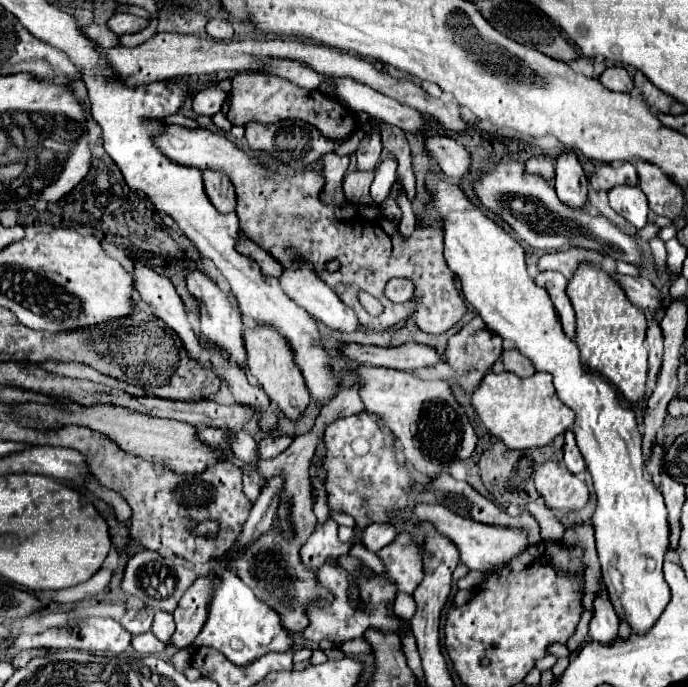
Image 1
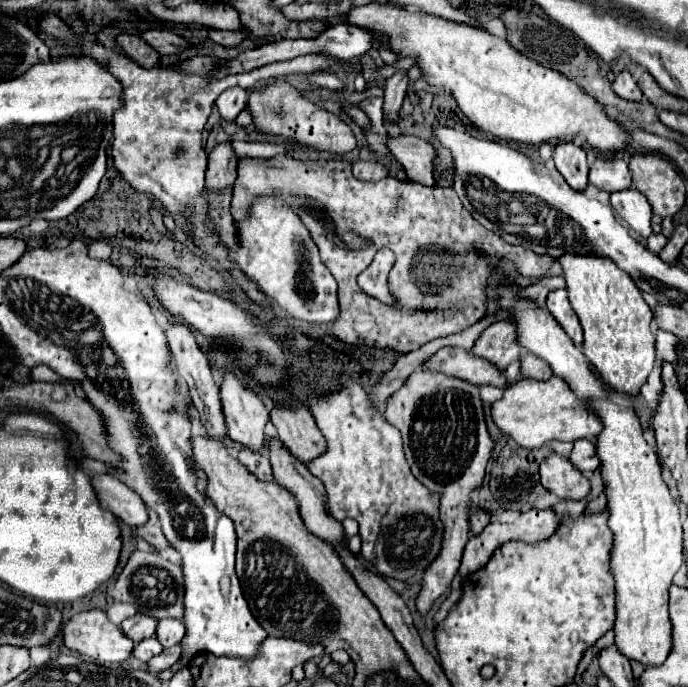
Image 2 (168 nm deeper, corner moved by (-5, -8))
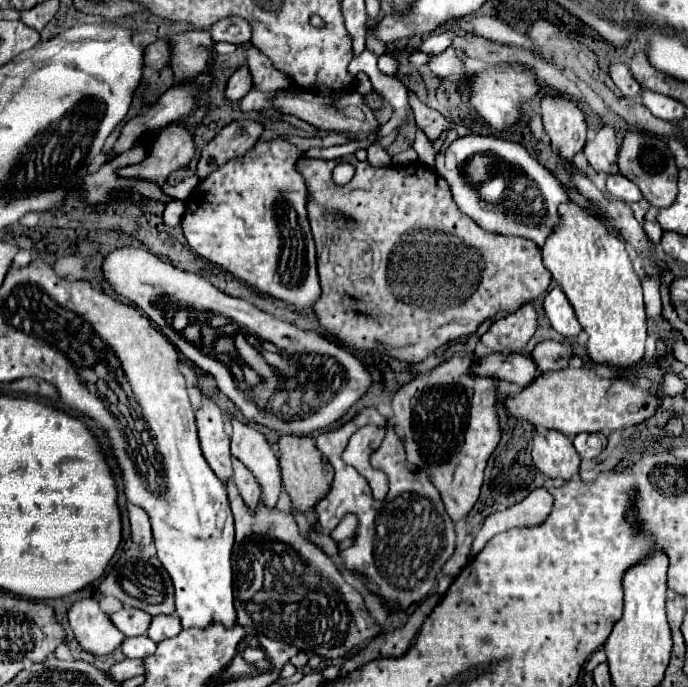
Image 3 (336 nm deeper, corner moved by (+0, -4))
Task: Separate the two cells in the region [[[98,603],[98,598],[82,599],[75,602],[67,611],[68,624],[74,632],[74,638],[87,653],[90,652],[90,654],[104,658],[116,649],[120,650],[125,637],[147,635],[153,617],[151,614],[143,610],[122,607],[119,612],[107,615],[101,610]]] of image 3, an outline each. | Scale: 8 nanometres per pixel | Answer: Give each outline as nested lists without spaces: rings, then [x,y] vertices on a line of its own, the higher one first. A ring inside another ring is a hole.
[[[98,598],[75,602],[67,611],[67,620],[79,646],[87,653],[104,658],[121,649],[125,636],[98,603]]]
[[[122,607],[119,612],[109,615],[115,628],[118,628],[125,637],[147,635],[152,617],[151,614],[147,614],[143,610],[125,607]]]

